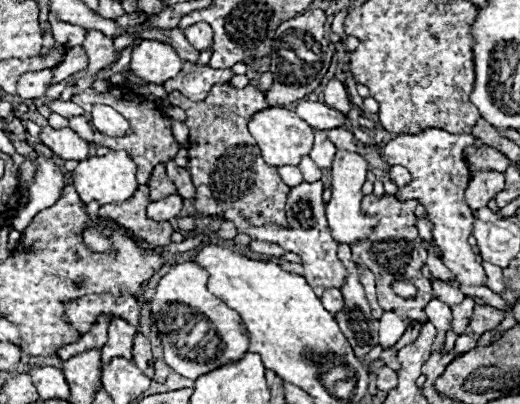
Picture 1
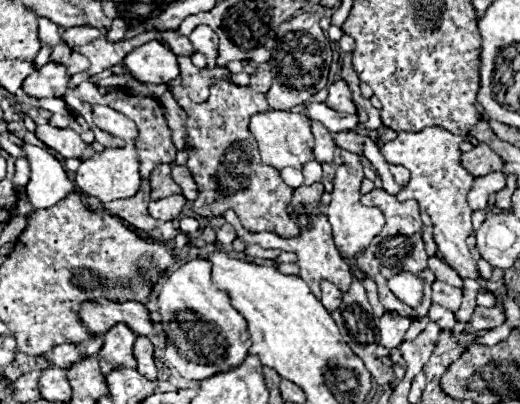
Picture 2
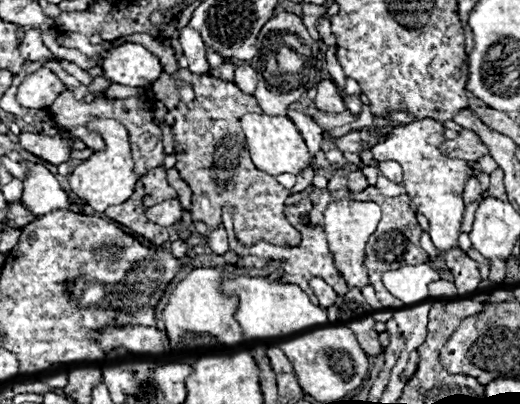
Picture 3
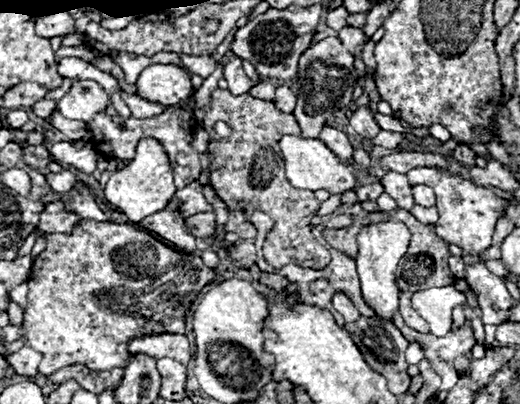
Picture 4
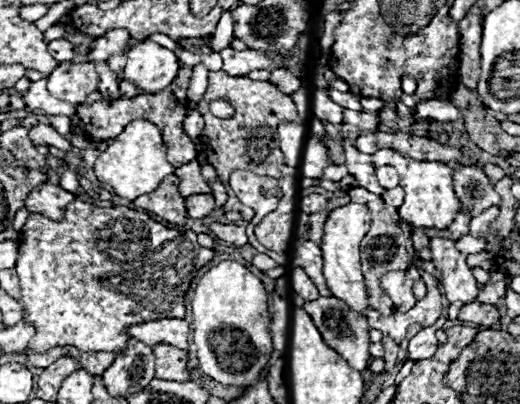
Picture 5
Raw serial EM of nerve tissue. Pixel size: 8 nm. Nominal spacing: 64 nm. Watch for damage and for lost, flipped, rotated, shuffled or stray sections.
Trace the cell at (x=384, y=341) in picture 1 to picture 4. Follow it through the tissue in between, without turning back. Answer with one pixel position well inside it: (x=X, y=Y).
(x=416, y=353)

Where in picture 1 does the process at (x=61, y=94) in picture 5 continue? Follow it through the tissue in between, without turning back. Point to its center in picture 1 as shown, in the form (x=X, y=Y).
(x=34, y=85)

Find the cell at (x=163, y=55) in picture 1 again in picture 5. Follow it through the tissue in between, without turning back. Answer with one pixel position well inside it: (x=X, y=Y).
(x=150, y=65)

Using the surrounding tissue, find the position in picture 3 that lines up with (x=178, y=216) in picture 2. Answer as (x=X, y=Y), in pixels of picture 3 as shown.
(x=171, y=223)

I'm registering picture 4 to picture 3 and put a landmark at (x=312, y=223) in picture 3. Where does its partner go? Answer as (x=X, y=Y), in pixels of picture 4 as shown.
(x=342, y=242)

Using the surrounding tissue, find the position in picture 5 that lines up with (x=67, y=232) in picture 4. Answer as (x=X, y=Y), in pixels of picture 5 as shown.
(x=52, y=213)

